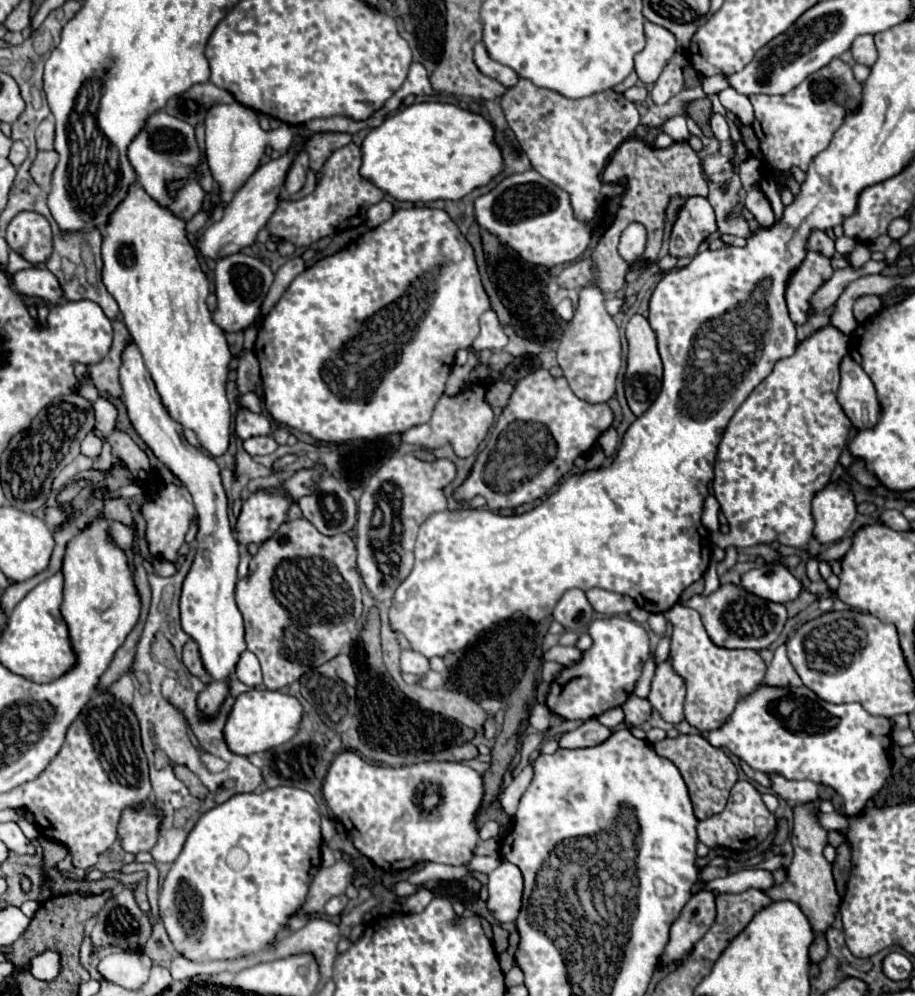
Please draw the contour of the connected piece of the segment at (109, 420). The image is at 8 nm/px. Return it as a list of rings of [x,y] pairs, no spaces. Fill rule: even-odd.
[[[98,398],[94,402],[94,418],[96,418],[96,430],[100,430],[104,434],[104,442],[106,438],[112,434],[114,424],[116,424],[116,408],[112,402],[108,402],[106,398]]]

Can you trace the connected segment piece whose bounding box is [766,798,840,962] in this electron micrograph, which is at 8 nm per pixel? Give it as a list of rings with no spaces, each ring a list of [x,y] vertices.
[[[820,798],[798,804],[794,808],[794,830],[792,830],[792,846],[794,846],[794,860],[788,868],[788,880],[780,886],[773,886],[766,890],[770,898],[782,898],[796,902],[802,912],[808,916],[814,932],[816,942],[810,948],[810,960],[818,962],[826,956],[826,942],[824,942],[824,930],[834,922],[834,916],[840,906],[840,894],[836,890],[836,882],[832,876],[832,864],[824,858],[824,848],[828,846],[828,832],[818,822],[818,810],[820,810]]]

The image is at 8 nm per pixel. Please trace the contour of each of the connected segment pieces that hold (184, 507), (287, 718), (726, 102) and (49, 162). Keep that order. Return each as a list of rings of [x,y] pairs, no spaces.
[[[164,484],[156,496],[152,496],[150,500],[144,502],[142,514],[146,518],[146,538],[148,538],[150,552],[154,556],[166,558],[168,562],[176,562],[176,558],[178,558],[176,552],[184,544],[184,536],[196,516],[190,492],[176,484]]]
[[[252,688],[236,698],[234,708],[224,726],[224,740],[228,742],[232,754],[250,756],[256,752],[264,752],[288,742],[296,734],[300,718],[302,718],[302,706],[294,696]]]
[[[726,88],[718,94],[722,106],[736,114],[744,125],[751,125],[754,121],[753,106],[747,96],[738,94],[732,88]]]
[[[46,150],[46,152],[38,152],[32,168],[30,168],[30,174],[34,178],[34,182],[38,186],[44,186],[48,188],[52,184],[52,170],[56,168],[56,162],[58,162],[58,154],[56,150]]]

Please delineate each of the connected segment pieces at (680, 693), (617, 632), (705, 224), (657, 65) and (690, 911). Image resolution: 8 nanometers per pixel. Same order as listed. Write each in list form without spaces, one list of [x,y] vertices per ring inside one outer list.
[[[672,658],[660,662],[656,666],[652,688],[648,694],[648,700],[654,706],[654,710],[660,712],[660,716],[672,724],[684,720],[684,714],[682,714],[684,694],[686,694],[684,678],[680,678],[680,674],[672,670]]]
[[[620,616],[598,618],[588,626],[588,634],[592,636],[592,646],[582,652],[576,664],[562,668],[546,696],[546,706],[564,720],[588,720],[610,708],[622,706],[632,694],[642,666],[650,656],[648,634],[634,620]]]
[[[700,196],[688,198],[672,226],[670,254],[676,258],[694,256],[712,232],[716,232],[716,216],[710,202]]]
[[[646,22],[646,46],[640,54],[636,54],[636,74],[644,84],[654,84],[656,78],[662,74],[664,66],[668,64],[670,56],[676,52],[676,38],[666,28]]]
[[[712,890],[696,892],[684,906],[680,918],[672,924],[670,942],[660,958],[662,964],[682,958],[708,932],[716,920],[716,894]]]

